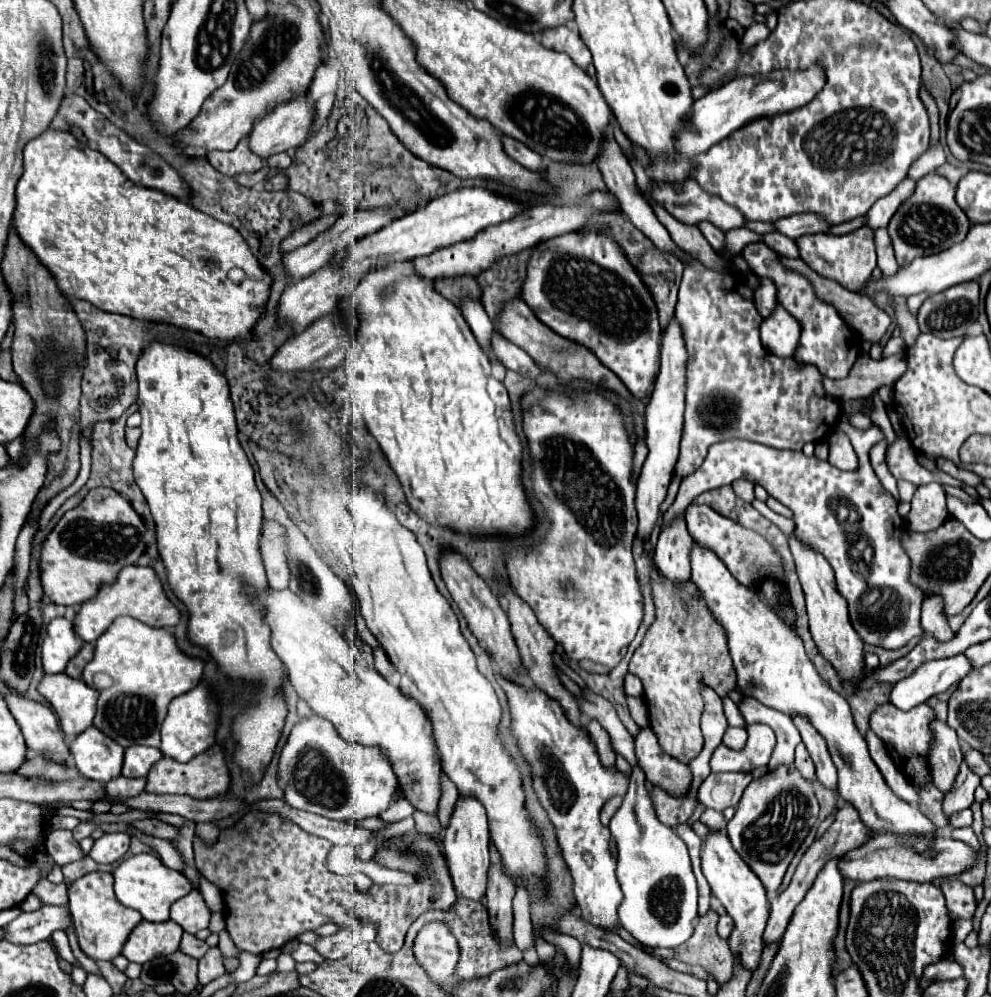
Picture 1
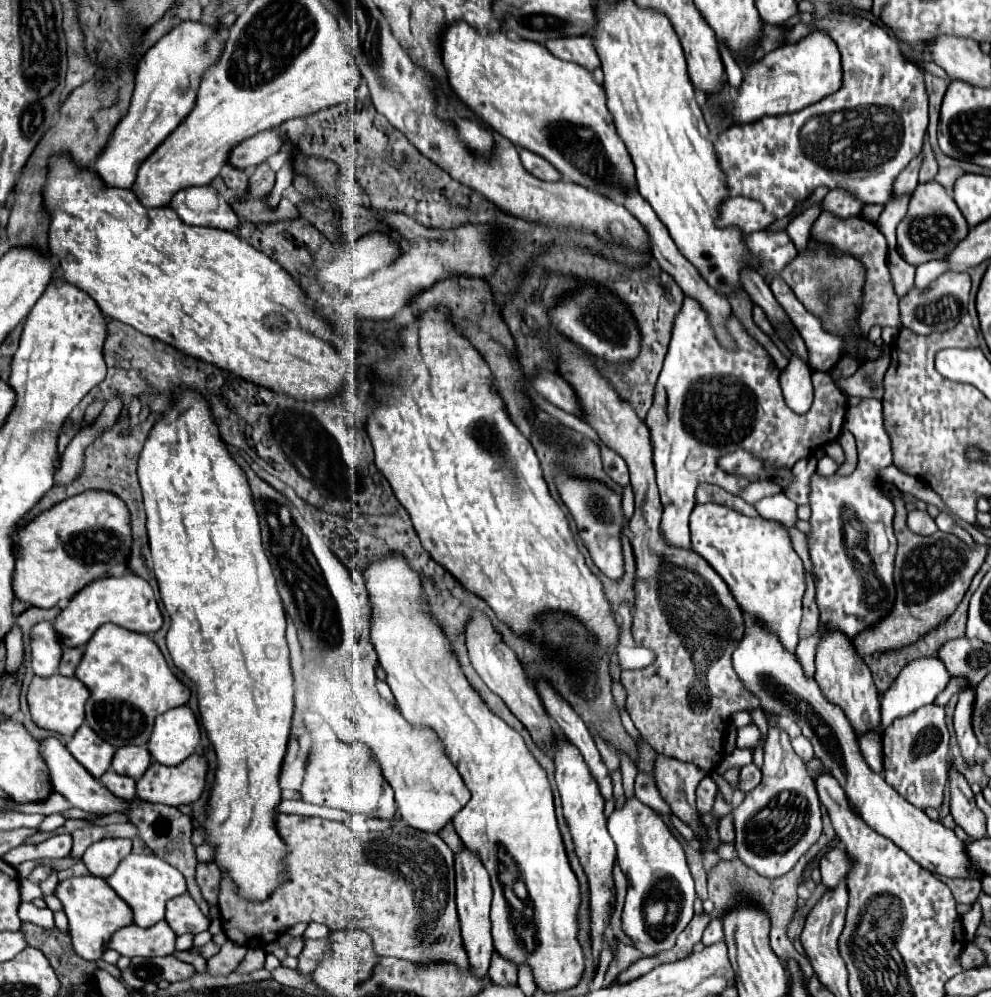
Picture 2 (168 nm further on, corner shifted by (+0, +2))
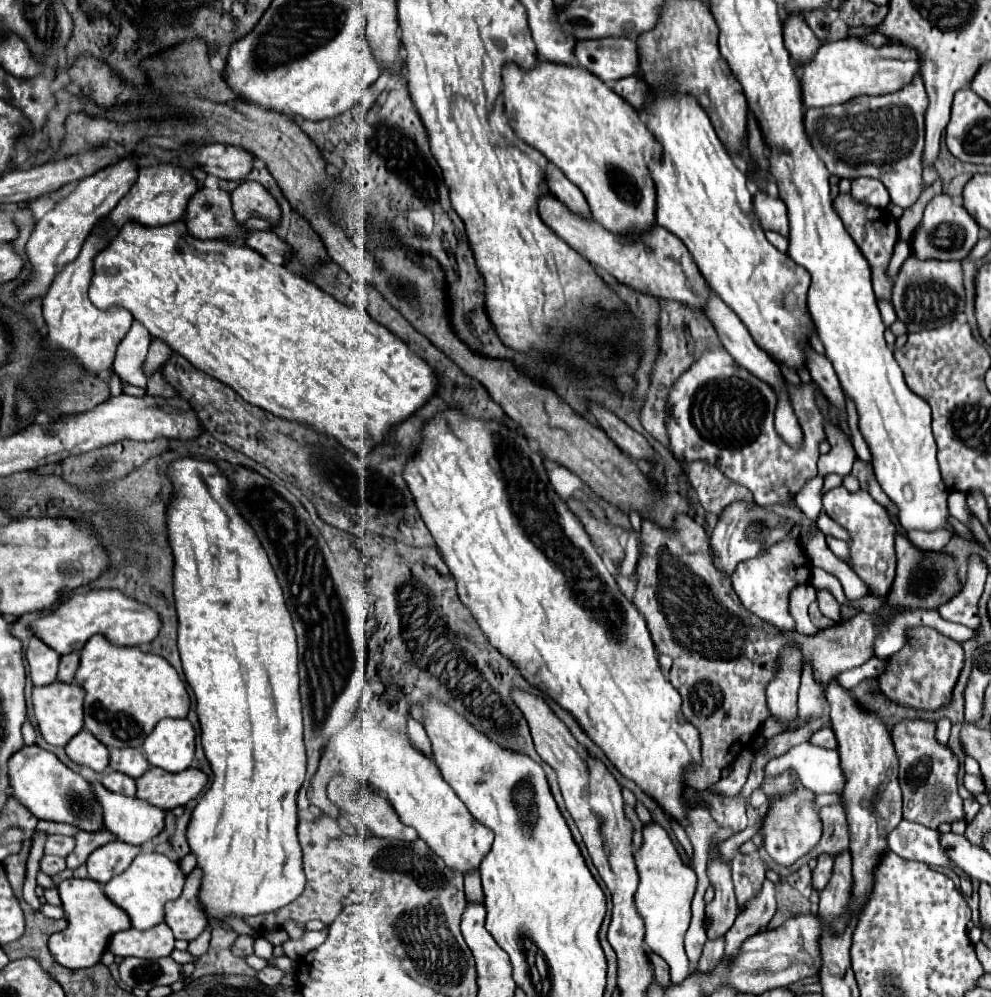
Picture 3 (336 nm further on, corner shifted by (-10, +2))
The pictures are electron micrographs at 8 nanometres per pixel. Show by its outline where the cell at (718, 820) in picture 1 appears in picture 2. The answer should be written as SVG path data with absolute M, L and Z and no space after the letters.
M725 815L721 821L719 821L719 837L723 843L733 843L733 837L735 837L735 831L733 831L733 819L729 815Z

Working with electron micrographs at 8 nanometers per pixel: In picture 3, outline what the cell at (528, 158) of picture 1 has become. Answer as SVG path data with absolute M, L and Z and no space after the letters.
M549 163L549 167L547 167L547 185L549 185L551 193L559 201L563 201L573 213L577 213L581 217L591 217L585 195L553 163Z

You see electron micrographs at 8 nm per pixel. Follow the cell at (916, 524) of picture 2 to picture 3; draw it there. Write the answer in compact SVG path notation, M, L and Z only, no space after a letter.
M913 529L907 533L907 537L911 539L913 545L917 545L919 549L925 549L925 551L939 551L943 549L949 539L953 537L951 531L947 529L935 529L933 533L931 531L921 531L921 529Z

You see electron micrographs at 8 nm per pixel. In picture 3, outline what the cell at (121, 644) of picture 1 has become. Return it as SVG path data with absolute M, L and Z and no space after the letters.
M93 635L81 649L75 683L85 689L85 729L111 747L141 747L147 733L165 717L187 717L191 699L171 663L139 647L113 645L103 635Z

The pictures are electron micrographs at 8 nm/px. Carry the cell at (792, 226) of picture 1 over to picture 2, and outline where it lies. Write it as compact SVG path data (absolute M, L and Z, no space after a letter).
M833 189L827 193L827 197L821 203L821 211L829 211L837 217L853 217L859 215L863 209L863 201L857 201L857 197L849 197L849 193L841 193L839 189Z

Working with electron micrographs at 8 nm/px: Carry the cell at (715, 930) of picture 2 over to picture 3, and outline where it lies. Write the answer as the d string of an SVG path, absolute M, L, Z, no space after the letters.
M717 937L717 939L707 939L705 947L703 947L703 955L697 963L697 969L713 969L715 967L715 961L719 961L719 957L723 955L725 951L725 937Z

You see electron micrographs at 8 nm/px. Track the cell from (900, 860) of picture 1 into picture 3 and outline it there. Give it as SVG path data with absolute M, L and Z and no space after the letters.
M831 853L819 855L817 867L815 867L815 871L813 871L813 887L815 887L815 889L821 891L821 889L829 883L831 873L833 873L833 865L835 865L835 855L831 855Z

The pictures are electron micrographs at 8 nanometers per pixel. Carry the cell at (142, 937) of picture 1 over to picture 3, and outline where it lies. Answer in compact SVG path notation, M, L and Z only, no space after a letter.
M159 923L147 931L129 929L119 931L109 941L109 951L119 957L141 957L141 959L159 959L171 955L175 937L167 923Z

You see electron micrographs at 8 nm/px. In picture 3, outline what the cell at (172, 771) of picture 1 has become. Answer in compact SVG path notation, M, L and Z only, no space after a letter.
M151 767L137 779L137 797L159 809L175 809L195 799L205 785L207 775L201 769L189 767L183 773L167 773Z

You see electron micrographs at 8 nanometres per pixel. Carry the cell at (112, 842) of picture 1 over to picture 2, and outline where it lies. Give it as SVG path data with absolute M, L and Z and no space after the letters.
M101 839L87 847L83 853L83 863L95 877L109 877L125 855L131 853L131 839Z

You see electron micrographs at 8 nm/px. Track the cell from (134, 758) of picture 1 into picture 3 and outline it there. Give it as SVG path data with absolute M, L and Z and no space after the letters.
M111 749L109 767L113 771L121 771L121 773L137 779L143 773L147 773L147 769L151 765L147 763L147 757L143 755L141 749Z

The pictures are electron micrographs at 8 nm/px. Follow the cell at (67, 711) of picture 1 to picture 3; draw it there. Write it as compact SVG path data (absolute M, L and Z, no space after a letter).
M55 681L45 687L33 687L33 711L43 739L51 745L67 745L83 729L85 691L77 683Z

